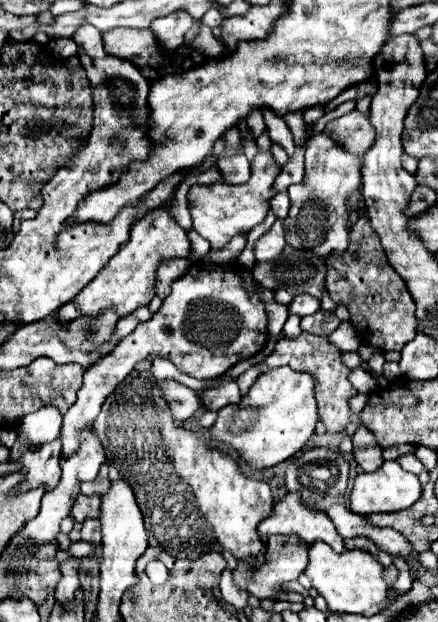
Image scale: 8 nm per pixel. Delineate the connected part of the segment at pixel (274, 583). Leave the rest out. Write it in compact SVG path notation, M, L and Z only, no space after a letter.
M272 536L272 538L268 538L268 544L266 544L264 562L260 566L254 566L250 562L238 560L238 566L232 572L232 578L234 578L236 586L240 586L248 594L264 600L264 598L274 598L276 594L280 594L282 586L286 582L298 580L298 576L304 572L306 564L308 564L308 548L300 546L300 542L294 536Z

